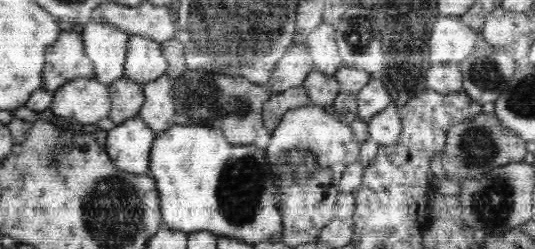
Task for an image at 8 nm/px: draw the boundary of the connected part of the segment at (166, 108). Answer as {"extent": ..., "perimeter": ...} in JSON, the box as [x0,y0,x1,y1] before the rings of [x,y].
{"extent":[139,75,176,133],"perimeter":[[[163,75],[157,80],[142,84],[145,100],[139,117],[157,133],[175,124],[175,82],[176,78]]]}

